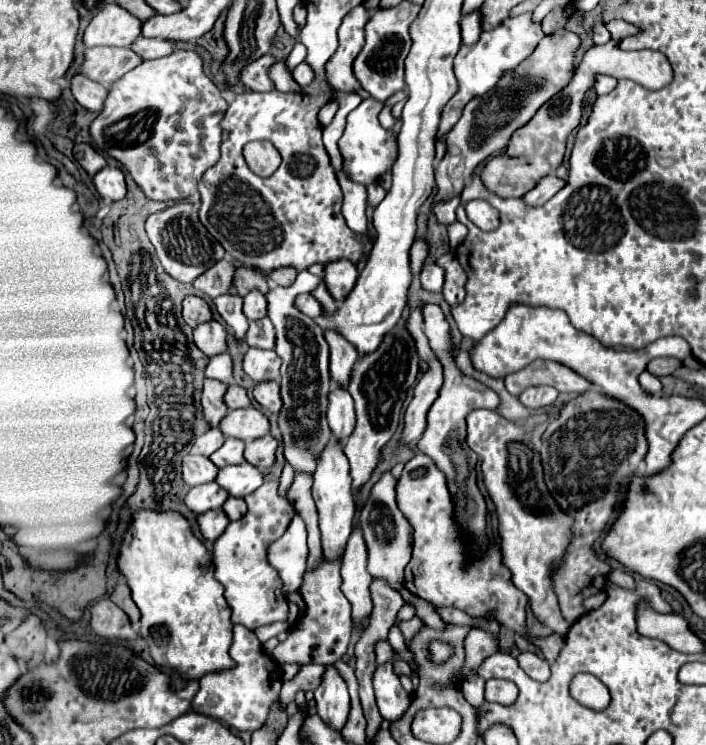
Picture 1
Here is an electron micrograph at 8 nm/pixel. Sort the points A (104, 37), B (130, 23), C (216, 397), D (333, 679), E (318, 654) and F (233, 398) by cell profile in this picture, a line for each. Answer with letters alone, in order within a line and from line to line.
A B
C
D
E
F

